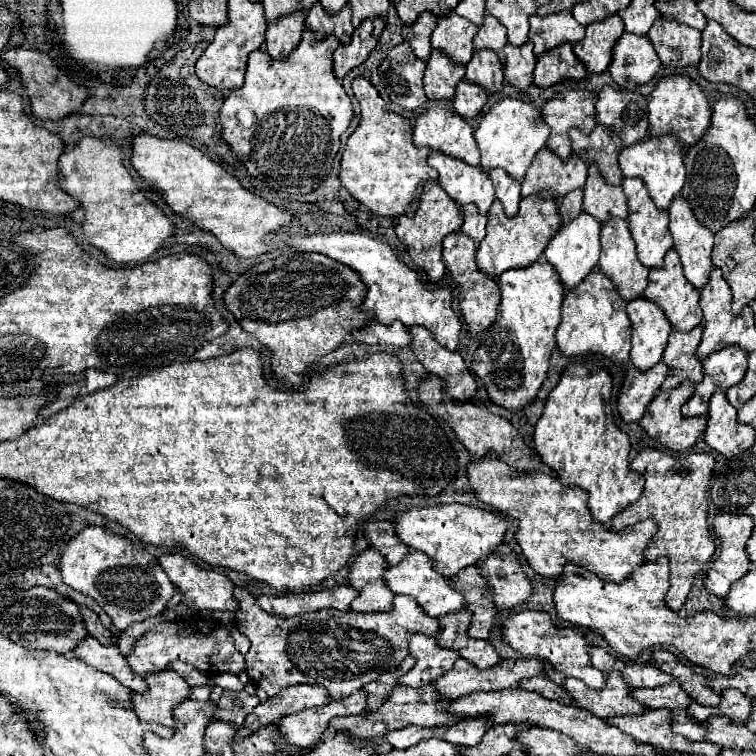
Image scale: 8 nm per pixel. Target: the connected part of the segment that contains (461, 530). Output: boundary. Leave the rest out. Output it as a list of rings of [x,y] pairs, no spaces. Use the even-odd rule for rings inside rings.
[[[439,504],[427,508],[409,508],[395,518],[395,534],[409,548],[421,550],[433,560],[437,574],[451,578],[459,570],[473,566],[481,558],[487,558],[489,552],[503,542],[509,520],[497,512],[487,512],[475,506],[463,504]]]

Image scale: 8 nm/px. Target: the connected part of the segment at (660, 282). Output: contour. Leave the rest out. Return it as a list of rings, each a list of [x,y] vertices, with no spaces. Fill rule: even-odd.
[[[673,248],[665,256],[665,266],[649,272],[649,284],[647,284],[647,290],[645,290],[643,296],[647,300],[655,302],[663,310],[663,314],[667,316],[667,320],[671,322],[671,326],[675,330],[687,332],[687,330],[693,330],[693,326],[701,324],[703,314],[701,314],[701,308],[699,308],[699,290],[695,286],[691,286],[687,282],[687,278],[683,276],[681,260],[677,258],[677,252]]]

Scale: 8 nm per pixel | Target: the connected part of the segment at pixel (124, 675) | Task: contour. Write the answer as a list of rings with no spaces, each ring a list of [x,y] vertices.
[[[87,634],[77,648],[73,650],[73,658],[85,662],[87,666],[105,672],[113,678],[117,678],[117,682],[121,682],[125,688],[135,690],[135,692],[145,692],[145,680],[139,674],[133,674],[133,670],[129,668],[125,656],[121,656],[119,648],[115,644],[103,646],[101,642],[97,642],[97,638],[93,638],[91,634]]]

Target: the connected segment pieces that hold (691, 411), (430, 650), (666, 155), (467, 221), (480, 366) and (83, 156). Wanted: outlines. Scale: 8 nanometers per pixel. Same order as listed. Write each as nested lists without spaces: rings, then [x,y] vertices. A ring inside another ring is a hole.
[[[723,348],[701,360],[703,380],[697,384],[695,394],[683,406],[683,416],[705,416],[705,406],[715,390],[727,390],[743,380],[747,372],[747,354],[741,348]]]
[[[425,634],[409,636],[409,656],[415,658],[415,666],[399,678],[399,684],[411,688],[421,688],[425,684],[435,682],[459,658],[459,654],[453,654],[453,650],[437,646],[437,640]]]
[[[673,136],[647,138],[645,142],[623,148],[619,154],[619,168],[623,178],[641,178],[649,190],[651,200],[659,210],[667,210],[669,202],[681,192],[685,182],[685,166],[683,166],[683,148]]]
[[[463,206],[463,228],[461,232],[467,234],[469,238],[473,238],[475,244],[479,244],[485,238],[485,224],[487,224],[487,216],[477,214],[475,206]]]
[[[539,258],[527,268],[513,268],[499,276],[501,304],[497,320],[483,332],[479,348],[471,358],[471,372],[483,382],[489,400],[507,410],[521,410],[531,404],[547,378],[551,350],[555,348],[553,334],[561,320],[563,288],[557,282],[557,272]]]
[[[85,136],[59,156],[59,172],[61,190],[73,196],[85,210],[85,244],[101,250],[111,262],[121,266],[141,262],[155,254],[171,236],[171,220],[135,188],[131,174],[121,162],[121,148],[117,144]]]

